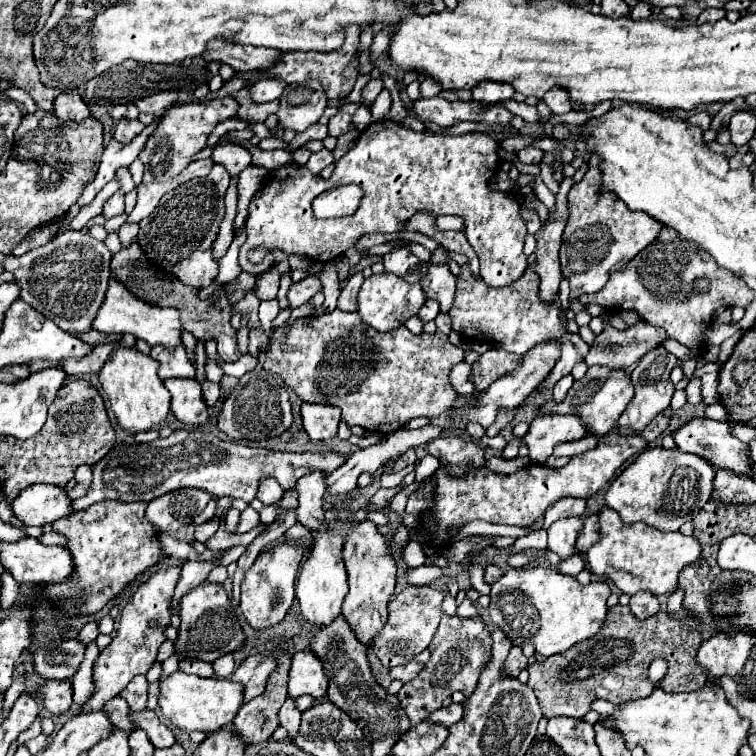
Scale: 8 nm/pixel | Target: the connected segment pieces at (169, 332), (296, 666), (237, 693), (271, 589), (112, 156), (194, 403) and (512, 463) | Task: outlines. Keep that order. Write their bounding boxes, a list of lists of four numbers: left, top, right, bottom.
[[92,277,182,349],[288,651,328,699],[158,671,242,733],[240,541,304,629],[78,119,158,207],[164,379,210,425],[485,456,531,475]]

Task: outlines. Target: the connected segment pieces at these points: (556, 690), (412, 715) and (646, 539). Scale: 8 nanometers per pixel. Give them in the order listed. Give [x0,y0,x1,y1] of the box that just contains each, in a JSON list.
[[528,605,706,717],[398,613,492,725],[586,507,702,595]]

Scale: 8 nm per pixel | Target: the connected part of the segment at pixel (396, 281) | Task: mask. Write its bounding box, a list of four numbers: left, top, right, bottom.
[358,273,426,333]

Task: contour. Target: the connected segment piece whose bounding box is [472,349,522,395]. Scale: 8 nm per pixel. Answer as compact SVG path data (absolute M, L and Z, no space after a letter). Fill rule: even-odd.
M490 349L484 355L480 355L480 361L472 365L472 383L474 383L474 393L484 393L494 381L500 377L512 373L518 365L522 363L522 355L508 353L504 349Z

